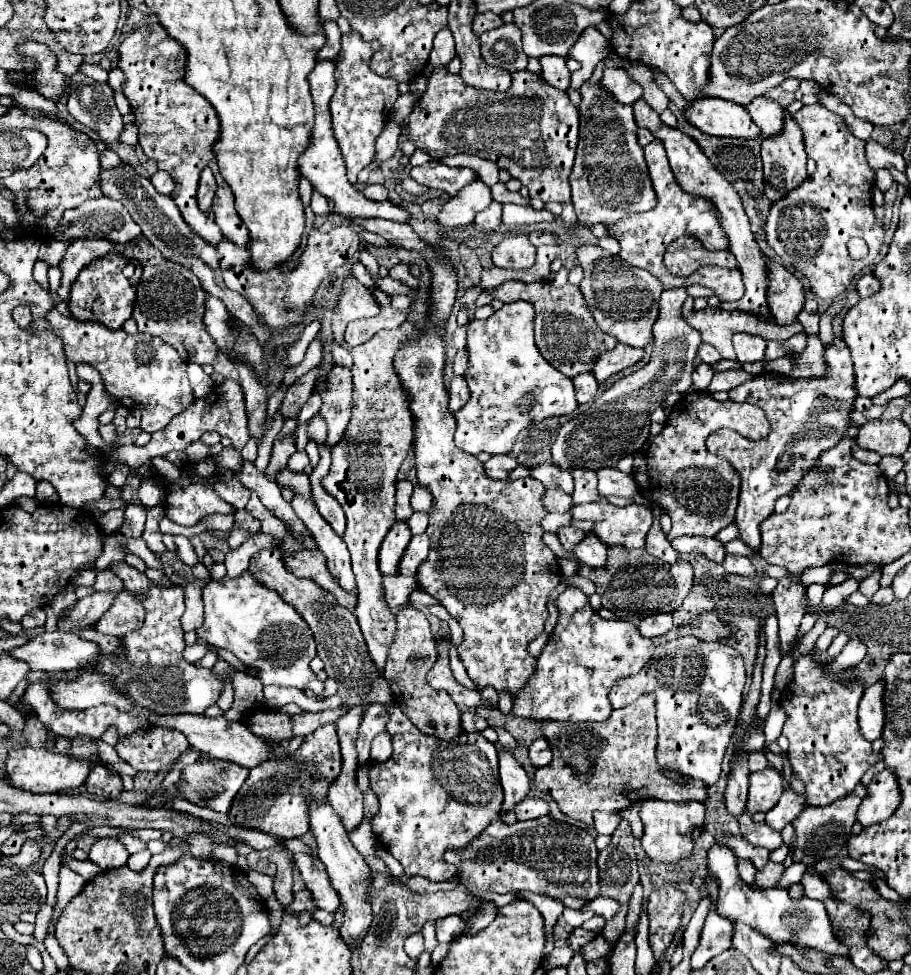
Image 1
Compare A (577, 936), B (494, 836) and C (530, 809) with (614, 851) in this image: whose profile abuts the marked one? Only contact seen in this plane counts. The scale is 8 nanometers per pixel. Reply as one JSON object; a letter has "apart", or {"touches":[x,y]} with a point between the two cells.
{"A":"apart","B":{"touches":[598,873]},"C":"apart"}

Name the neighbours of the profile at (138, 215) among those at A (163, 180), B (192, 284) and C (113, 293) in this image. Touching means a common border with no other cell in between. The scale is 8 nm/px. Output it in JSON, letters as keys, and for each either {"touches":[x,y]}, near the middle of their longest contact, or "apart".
{"A":{"touches":[158,190]},"B":{"touches":[174,261]},"C":"apart"}

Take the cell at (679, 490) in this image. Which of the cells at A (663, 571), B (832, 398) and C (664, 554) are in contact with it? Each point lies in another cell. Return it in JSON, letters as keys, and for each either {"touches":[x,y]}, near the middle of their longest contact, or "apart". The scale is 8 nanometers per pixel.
{"A":"apart","B":{"touches":[742,436]},"C":{"touches":[660,507]}}

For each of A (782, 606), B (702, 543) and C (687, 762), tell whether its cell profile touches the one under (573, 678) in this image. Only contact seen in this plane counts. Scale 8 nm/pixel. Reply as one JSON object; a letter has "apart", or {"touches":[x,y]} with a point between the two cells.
{"A":"apart","B":"apart","C":{"touches":[628,675]}}

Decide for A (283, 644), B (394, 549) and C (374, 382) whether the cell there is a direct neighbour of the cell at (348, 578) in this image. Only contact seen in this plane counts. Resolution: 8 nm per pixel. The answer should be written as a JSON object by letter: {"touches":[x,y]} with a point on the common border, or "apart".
{"A":"apart","B":"apart","C":{"touches":[351,565]}}

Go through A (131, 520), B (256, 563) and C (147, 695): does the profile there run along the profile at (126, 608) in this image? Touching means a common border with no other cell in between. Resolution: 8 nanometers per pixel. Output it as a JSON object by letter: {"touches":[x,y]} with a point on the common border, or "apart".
{"A":"apart","B":"apart","C":{"touches":[143,622]}}

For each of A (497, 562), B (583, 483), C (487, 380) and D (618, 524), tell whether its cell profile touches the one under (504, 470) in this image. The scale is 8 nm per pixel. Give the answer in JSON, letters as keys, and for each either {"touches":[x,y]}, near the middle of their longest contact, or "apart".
{"A":{"touches":[489,476]},"B":"apart","C":{"touches":[500,453]},"D":"apart"}

